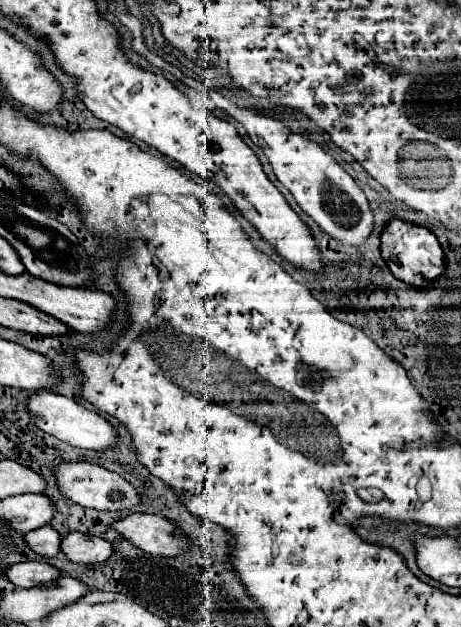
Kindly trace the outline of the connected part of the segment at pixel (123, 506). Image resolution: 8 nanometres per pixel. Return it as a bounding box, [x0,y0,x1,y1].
[57,462,141,512]

